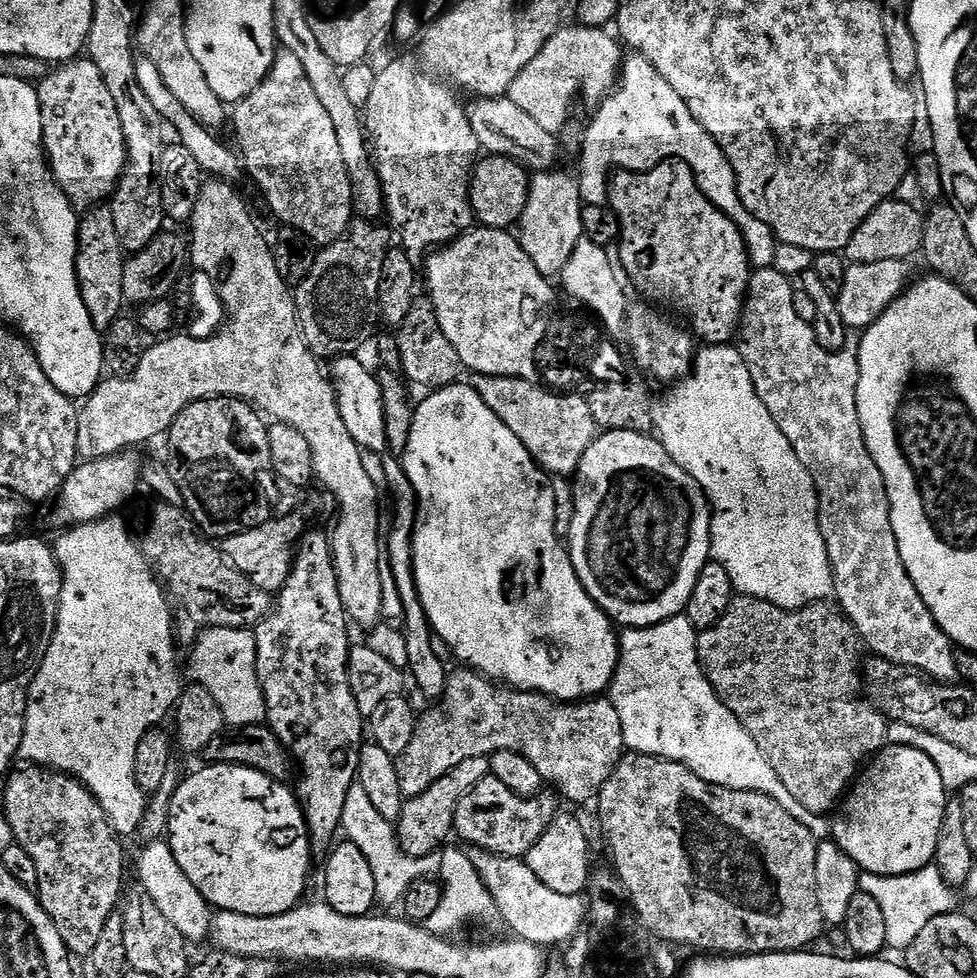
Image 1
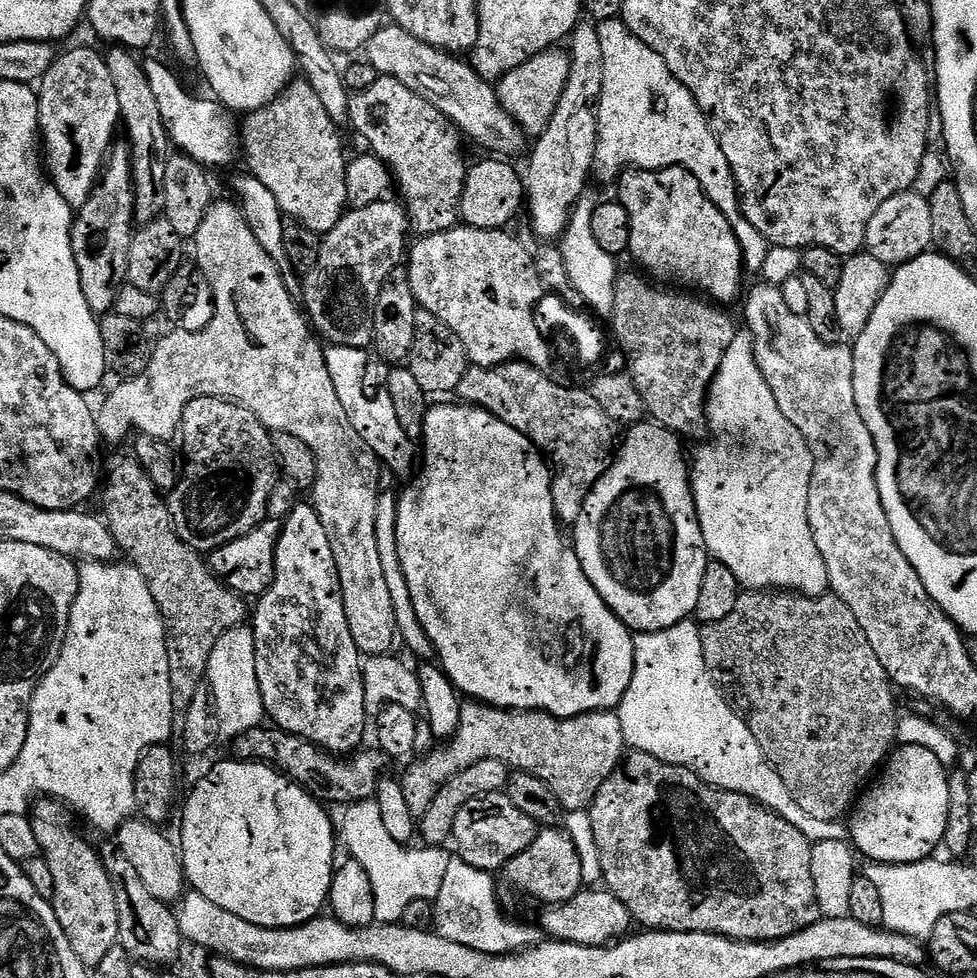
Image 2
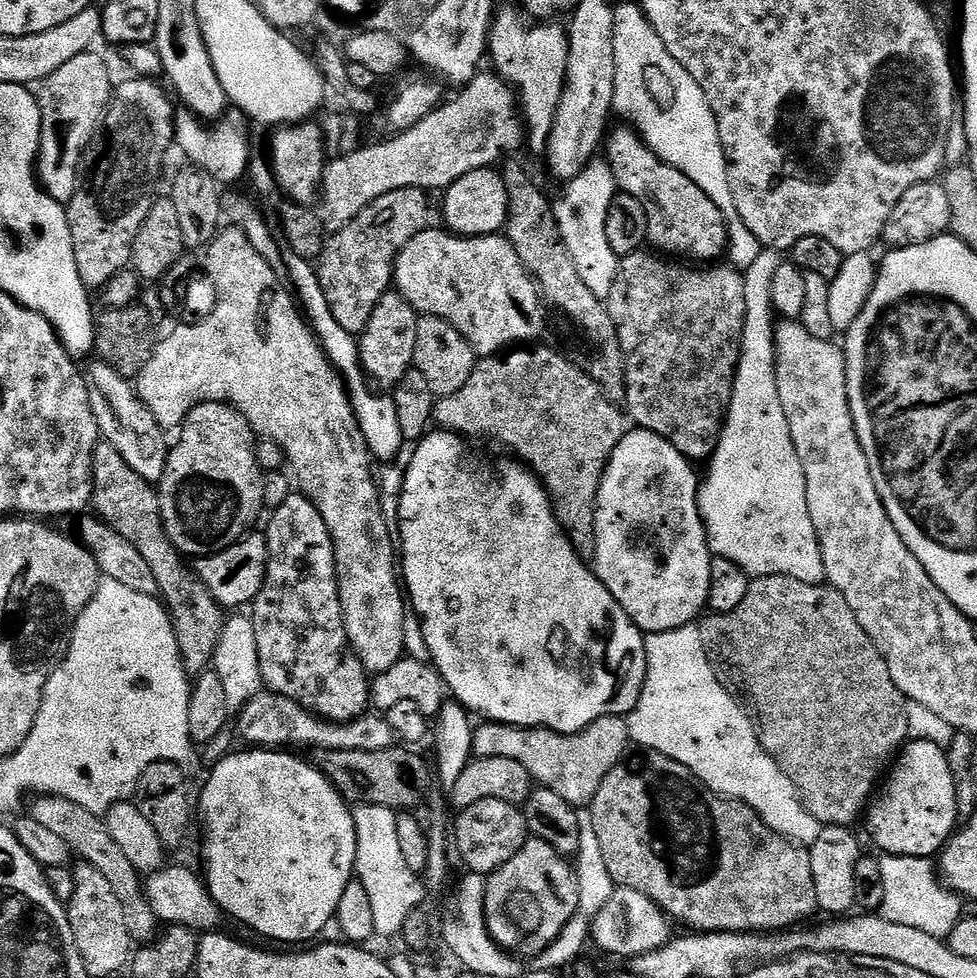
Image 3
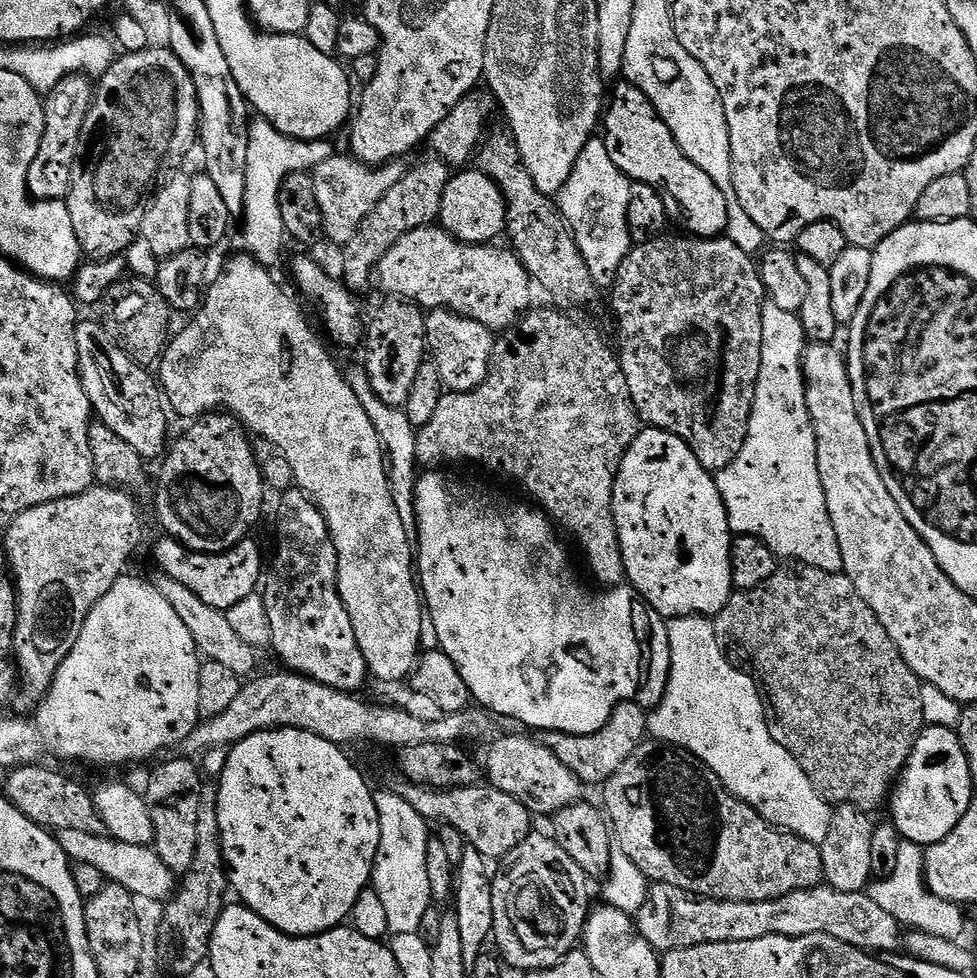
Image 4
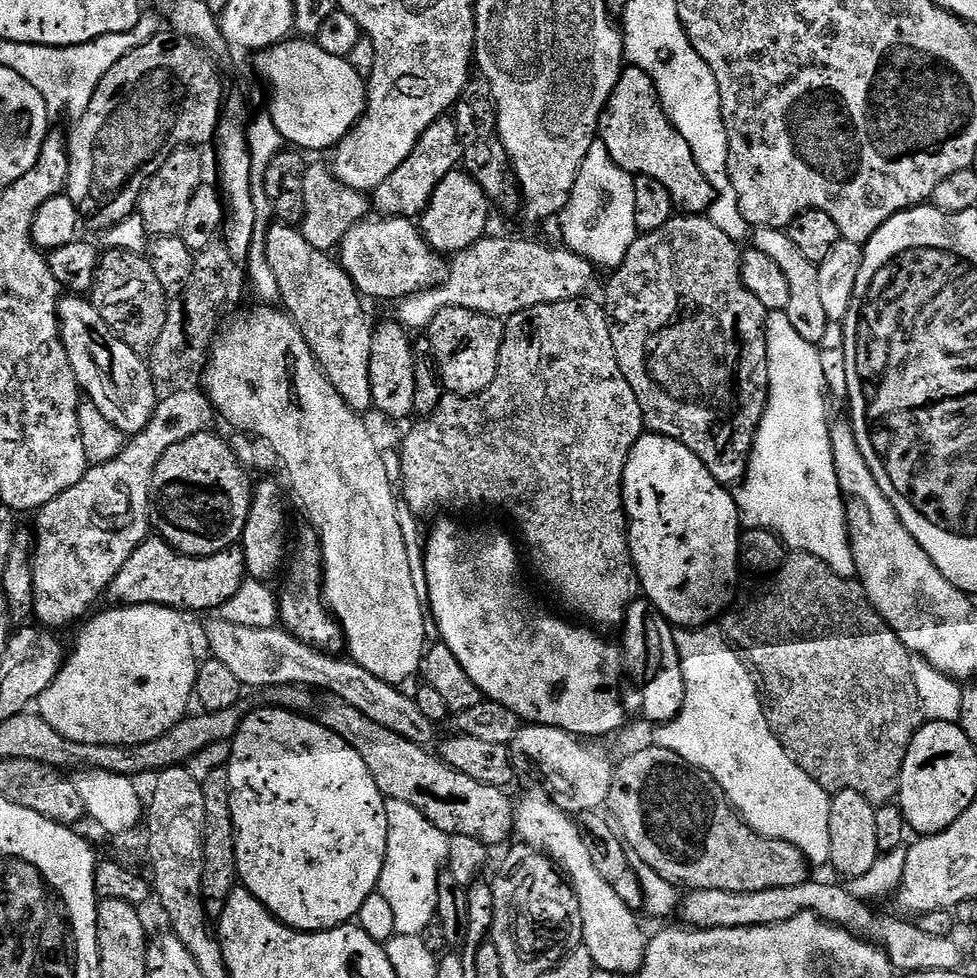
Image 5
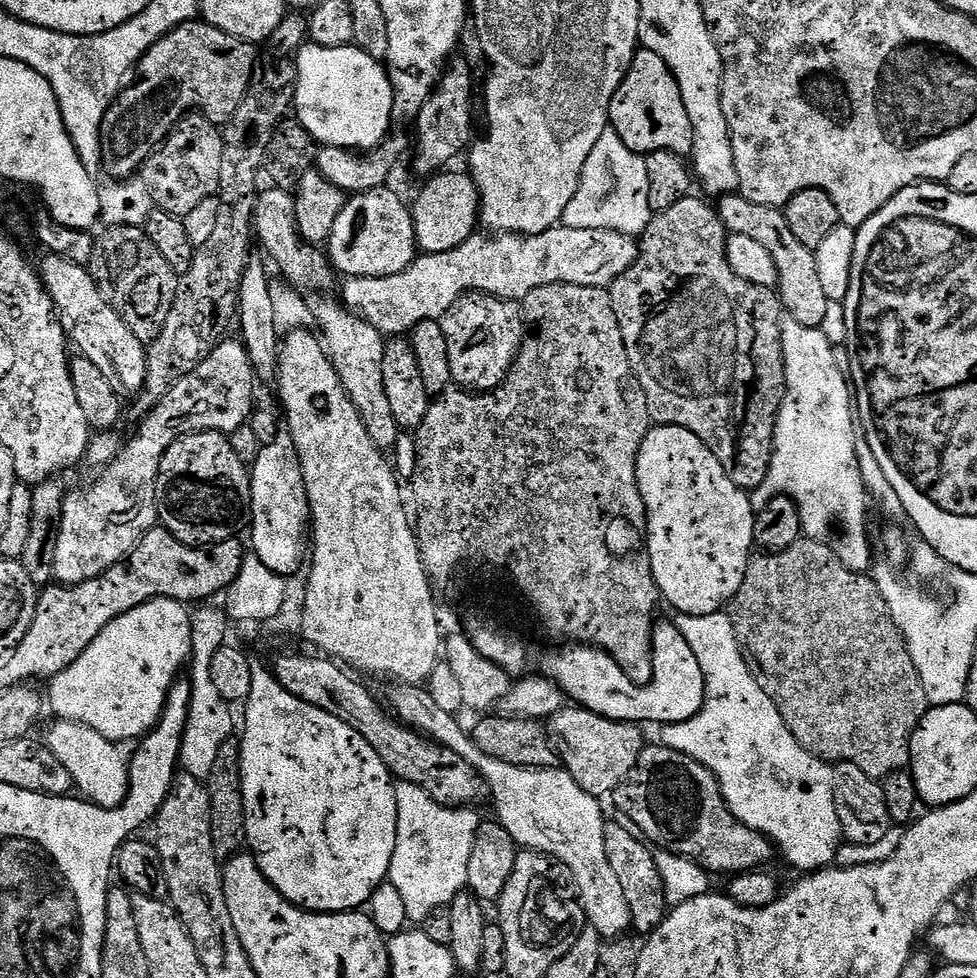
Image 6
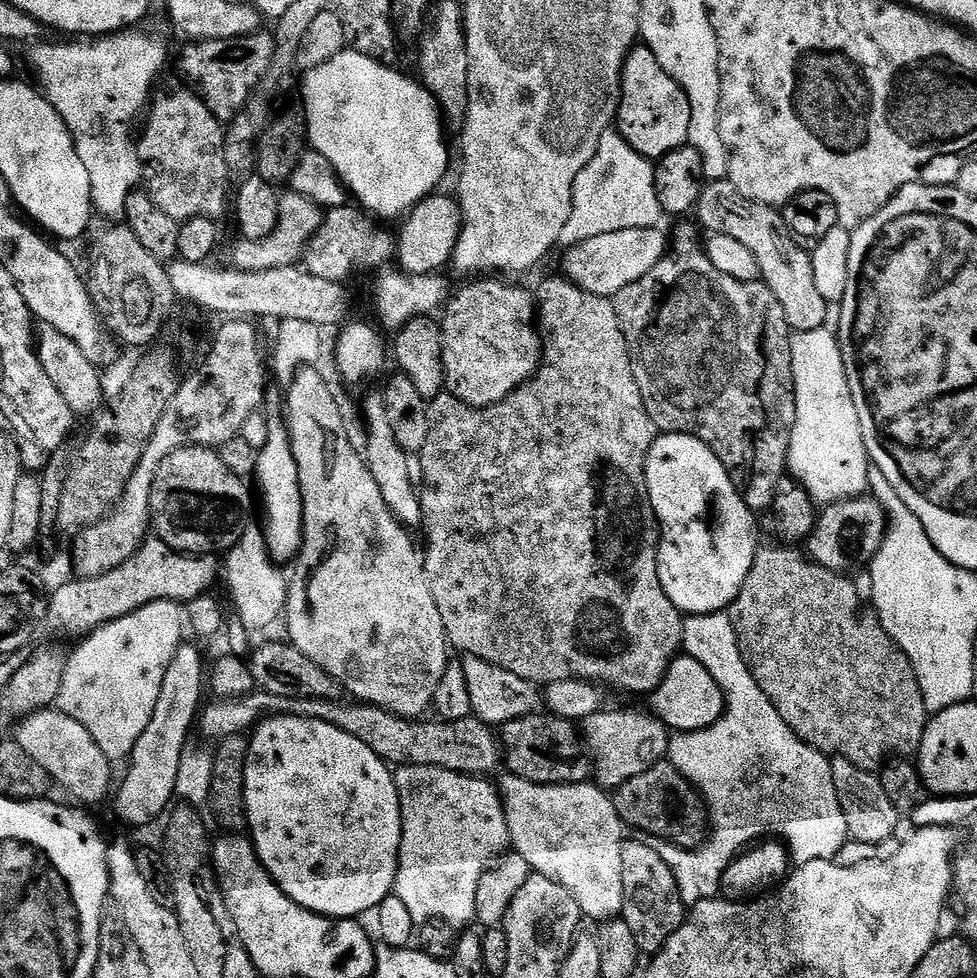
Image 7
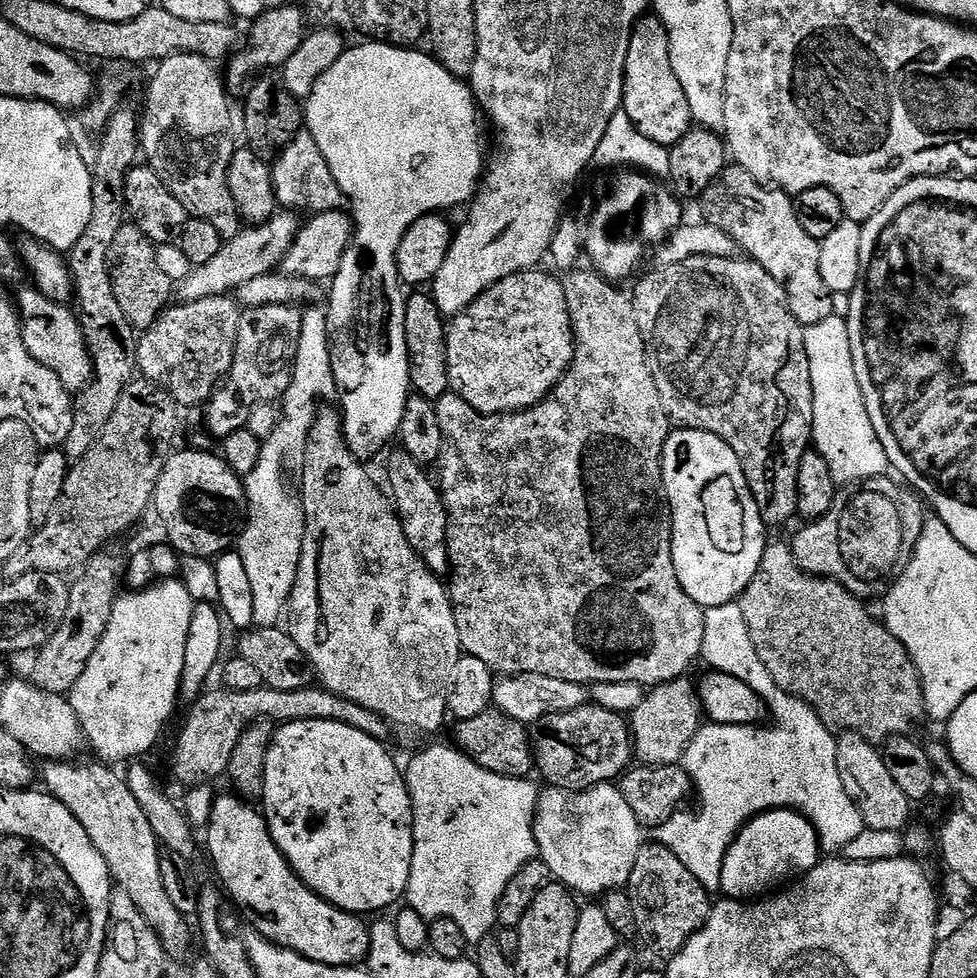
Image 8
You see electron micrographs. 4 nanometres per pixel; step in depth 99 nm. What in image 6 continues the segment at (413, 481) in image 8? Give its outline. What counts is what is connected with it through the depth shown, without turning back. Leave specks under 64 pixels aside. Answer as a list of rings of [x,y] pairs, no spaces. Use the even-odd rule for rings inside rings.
[[[326,306],[318,314],[316,324],[322,332],[319,332],[317,340],[323,353],[338,374],[339,384],[348,400],[356,408],[371,444],[381,452],[387,452],[395,444],[400,429],[394,422],[384,388],[385,337],[368,324],[358,323],[345,309]]]

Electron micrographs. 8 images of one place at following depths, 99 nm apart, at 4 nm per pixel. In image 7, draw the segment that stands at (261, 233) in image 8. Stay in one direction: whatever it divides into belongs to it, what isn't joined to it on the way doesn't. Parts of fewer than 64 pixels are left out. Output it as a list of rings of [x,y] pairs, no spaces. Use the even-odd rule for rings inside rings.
[[[287,191],[280,197],[279,222],[273,233],[263,239],[239,239],[232,252],[233,267],[241,272],[262,272],[270,269],[288,268],[301,261],[312,239],[320,231],[324,214],[319,205],[294,191]]]

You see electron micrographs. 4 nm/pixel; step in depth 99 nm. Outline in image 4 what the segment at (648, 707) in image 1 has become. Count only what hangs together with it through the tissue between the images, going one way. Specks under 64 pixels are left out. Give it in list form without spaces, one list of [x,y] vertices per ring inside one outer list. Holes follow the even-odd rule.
[[[674,616],[674,617],[669,617],[669,618],[668,618],[668,619],[665,619],[665,620],[664,620],[664,621],[663,621],[663,622],[662,622],[662,623],[660,623],[660,624],[662,624],[662,625],[660,625],[660,626],[659,626],[659,628],[658,628],[658,630],[659,630],[659,632],[660,632],[660,634],[661,634],[661,636],[662,636],[662,637],[664,637],[664,642],[665,642],[665,644],[666,644],[666,650],[667,650],[667,652],[668,652],[668,685],[666,685],[666,686],[665,686],[665,688],[664,688],[664,697],[662,697],[662,698],[661,698],[661,700],[660,700],[660,705],[658,705],[658,706],[657,706],[657,708],[656,708],[656,713],[654,713],[654,714],[653,714],[653,716],[652,716],[652,717],[650,717],[650,715],[649,715],[649,716],[648,716],[648,717],[647,717],[647,720],[646,720],[646,728],[647,728],[647,731],[648,731],[648,732],[649,732],[649,733],[651,733],[651,731],[652,731],[652,732],[653,732],[653,734],[654,734],[654,735],[656,735],[656,736],[657,736],[657,738],[658,738],[658,739],[660,739],[660,740],[657,740],[657,741],[660,741],[660,742],[663,742],[663,743],[664,743],[664,744],[665,744],[665,745],[668,745],[668,746],[675,746],[675,747],[676,747],[676,748],[677,748],[677,749],[680,749],[680,750],[683,750],[683,751],[684,751],[684,752],[685,752],[685,753],[687,753],[687,755],[688,755],[688,756],[689,756],[689,757],[692,757],[692,758],[695,758],[695,759],[696,759],[696,760],[697,760],[697,761],[699,761],[699,763],[700,763],[700,764],[701,764],[701,765],[703,765],[703,767],[704,767],[704,768],[705,768],[705,769],[707,769],[707,768],[706,768],[706,767],[708,767],[708,768],[709,768],[709,770],[710,770],[710,771],[712,771],[712,772],[713,772],[713,774],[714,774],[714,775],[716,775],[716,776],[717,776],[717,778],[718,778],[718,779],[720,779],[720,780],[721,780],[721,782],[722,782],[722,783],[724,783],[724,784],[725,784],[725,786],[726,786],[726,787],[728,787],[728,788],[725,788],[725,789],[727,789],[727,791],[728,791],[728,792],[729,792],[729,793],[731,793],[731,795],[733,795],[733,796],[735,796],[735,797],[736,797],[736,799],[737,799],[737,800],[741,800],[741,802],[743,802],[743,804],[746,804],[746,805],[748,805],[748,807],[750,807],[750,808],[752,808],[752,809],[753,809],[753,810],[754,810],[754,811],[755,811],[755,812],[756,812],[756,815],[757,815],[757,816],[759,816],[759,817],[760,817],[760,819],[761,819],[761,820],[764,820],[764,821],[765,821],[765,822],[767,822],[767,824],[770,824],[770,825],[772,825],[772,827],[773,827],[773,828],[779,828],[779,829],[781,829],[781,830],[783,830],[783,831],[785,831],[785,832],[793,832],[793,833],[794,833],[794,834],[795,834],[795,836],[801,836],[801,837],[802,837],[802,839],[803,839],[803,840],[808,840],[808,841],[810,841],[810,843],[812,843],[812,844],[815,844],[815,845],[817,845],[817,846],[818,846],[818,845],[819,845],[819,844],[821,844],[821,843],[822,843],[822,842],[823,842],[823,841],[824,841],[824,839],[825,839],[825,838],[826,838],[826,830],[827,830],[827,829],[828,829],[828,817],[829,817],[829,815],[830,815],[830,808],[829,808],[829,805],[828,805],[828,804],[827,804],[827,803],[826,803],[826,801],[825,801],[825,800],[823,800],[823,798],[821,798],[821,796],[819,796],[819,795],[818,795],[818,794],[817,794],[817,792],[816,792],[816,791],[815,791],[815,790],[814,790],[814,786],[813,786],[813,785],[812,785],[812,784],[811,784],[811,783],[810,783],[810,782],[809,782],[809,780],[808,780],[808,779],[807,779],[807,778],[806,778],[806,774],[805,774],[805,773],[804,773],[804,772],[803,772],[803,770],[802,770],[802,769],[801,769],[801,768],[800,768],[800,767],[799,767],[799,766],[798,766],[798,765],[797,765],[797,764],[796,764],[796,763],[794,763],[794,762],[793,762],[793,761],[792,761],[792,757],[791,757],[791,756],[789,756],[789,755],[788,755],[788,752],[787,752],[787,751],[786,751],[786,749],[785,749],[785,748],[783,748],[783,747],[782,747],[782,746],[778,746],[778,745],[777,745],[777,744],[775,744],[775,742],[774,742],[774,741],[772,741],[772,736],[771,736],[771,735],[770,735],[770,734],[769,734],[769,732],[768,732],[768,721],[767,721],[767,719],[766,719],[766,716],[765,716],[765,713],[764,713],[764,712],[763,712],[763,711],[761,711],[761,709],[760,709],[760,712],[761,712],[761,713],[760,713],[760,712],[759,712],[759,710],[758,710],[758,709],[756,709],[756,707],[758,707],[758,706],[759,706],[759,707],[761,707],[761,704],[762,704],[762,696],[761,696],[761,693],[760,693],[760,692],[759,692],[759,691],[758,691],[758,685],[757,685],[757,683],[756,683],[756,681],[755,681],[755,680],[753,680],[753,679],[752,679],[752,677],[751,677],[751,676],[749,676],[749,675],[748,675],[748,673],[747,673],[747,672],[745,672],[745,671],[743,671],[743,670],[741,670],[741,669],[740,669],[740,668],[739,668],[739,667],[736,667],[736,666],[733,666],[733,665],[732,665],[732,664],[731,664],[731,663],[728,663],[728,662],[723,662],[723,663],[724,663],[724,664],[720,664],[720,660],[719,660],[719,658],[718,658],[718,657],[716,657],[716,652],[717,652],[717,653],[718,653],[718,648],[717,648],[717,645],[716,645],[716,644],[715,644],[715,643],[714,643],[714,639],[715,639],[715,636],[714,636],[714,634],[713,634],[713,630],[712,630],[712,626],[711,626],[711,621],[710,621],[710,620],[709,620],[709,619],[706,619],[706,618],[705,618],[705,617],[702,617],[702,616]],[[747,712],[748,712],[748,721],[746,721],[746,722],[745,722],[745,724],[736,724],[736,723],[738,723],[738,722],[739,722],[739,720],[740,720],[740,719],[742,719],[742,718],[743,718],[743,716],[744,716],[744,715],[746,715],[746,714],[747,714]]]

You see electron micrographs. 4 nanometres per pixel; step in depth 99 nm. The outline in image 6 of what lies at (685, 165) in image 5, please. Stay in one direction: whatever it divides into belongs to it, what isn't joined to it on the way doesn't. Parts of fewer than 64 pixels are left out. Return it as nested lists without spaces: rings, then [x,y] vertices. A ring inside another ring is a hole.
[[[647,50],[637,51],[620,91],[612,99],[610,124],[624,145],[637,154],[656,152],[684,158],[692,151],[694,130],[690,126],[690,114],[686,114],[678,82],[668,67]]]

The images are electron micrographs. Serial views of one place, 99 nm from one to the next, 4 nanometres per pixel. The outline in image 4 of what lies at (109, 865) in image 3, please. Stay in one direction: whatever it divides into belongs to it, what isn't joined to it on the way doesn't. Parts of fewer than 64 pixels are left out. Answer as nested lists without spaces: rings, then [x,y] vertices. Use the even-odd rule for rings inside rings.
[[[39,763],[22,764],[7,773],[8,781],[2,788],[3,795],[8,797],[17,810],[30,822],[45,830],[80,830],[86,835],[101,835],[104,823],[96,812],[96,801],[80,784],[75,784],[68,776],[55,772],[52,768],[40,768]]]

